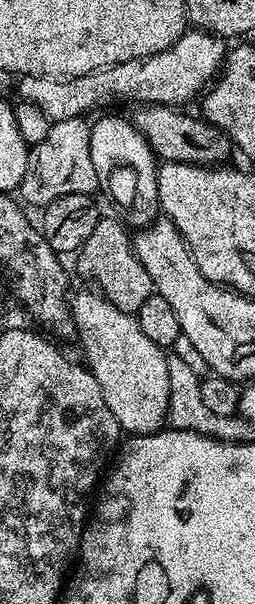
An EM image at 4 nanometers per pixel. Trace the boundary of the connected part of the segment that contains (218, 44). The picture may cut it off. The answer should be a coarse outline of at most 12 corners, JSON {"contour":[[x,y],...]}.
{"contour":[[187,29],[158,54],[68,80],[26,75],[49,121],[110,98],[180,104],[203,93],[225,41]]}

